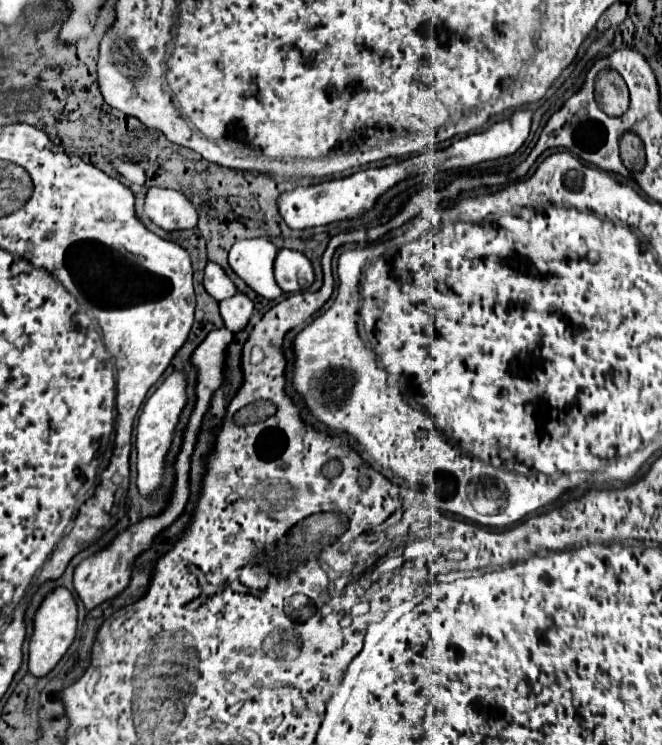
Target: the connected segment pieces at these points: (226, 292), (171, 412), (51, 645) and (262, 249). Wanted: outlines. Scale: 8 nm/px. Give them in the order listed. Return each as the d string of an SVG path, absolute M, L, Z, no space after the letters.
M208 261L204 269L204 287L216 301L232 297L236 293L236 287L226 275L226 271L218 263L212 263L212 261Z
M172 373L158 389L156 393L146 401L142 415L138 419L138 433L136 433L136 451L138 451L138 489L144 495L152 495L160 487L162 479L162 461L172 441L172 431L176 427L178 415L186 403L184 395L184 373Z
M54 587L44 597L44 601L40 603L40 607L36 609L34 619L32 619L34 633L30 637L30 647L28 647L28 655L30 655L28 669L32 671L32 675L36 675L36 677L46 675L62 659L62 655L70 647L74 633L76 633L76 617L78 617L76 603L74 603L72 593L66 587Z
M240 239L232 245L228 261L232 271L246 281L258 295L266 299L276 299L282 295L280 285L274 279L274 257L278 247L264 239Z

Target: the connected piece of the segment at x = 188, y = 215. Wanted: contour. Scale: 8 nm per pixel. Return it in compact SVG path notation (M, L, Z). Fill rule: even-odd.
M156 185L148 187L142 211L148 215L148 219L154 225L166 231L192 229L196 227L196 219L198 219L196 209L182 193Z

